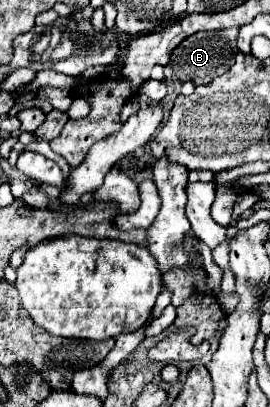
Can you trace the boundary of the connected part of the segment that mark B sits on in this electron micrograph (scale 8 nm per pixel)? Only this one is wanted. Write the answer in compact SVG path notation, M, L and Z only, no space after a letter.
M222 29L222 31L198 31L192 37L184 39L170 57L170 63L164 67L166 79L172 81L192 81L194 85L206 85L214 77L222 75L230 69L236 57L236 33L238 29Z

